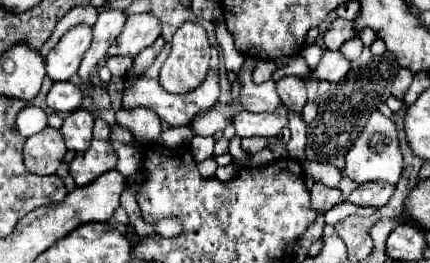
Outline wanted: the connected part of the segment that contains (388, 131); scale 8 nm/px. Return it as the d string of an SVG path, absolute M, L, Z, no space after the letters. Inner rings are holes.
M373 111L363 133L357 137L357 141L351 145L349 153L345 155L345 175L353 179L355 183L367 183L367 181L385 181L395 185L403 171L403 157L399 151L399 139L395 123L385 117L379 111Z

